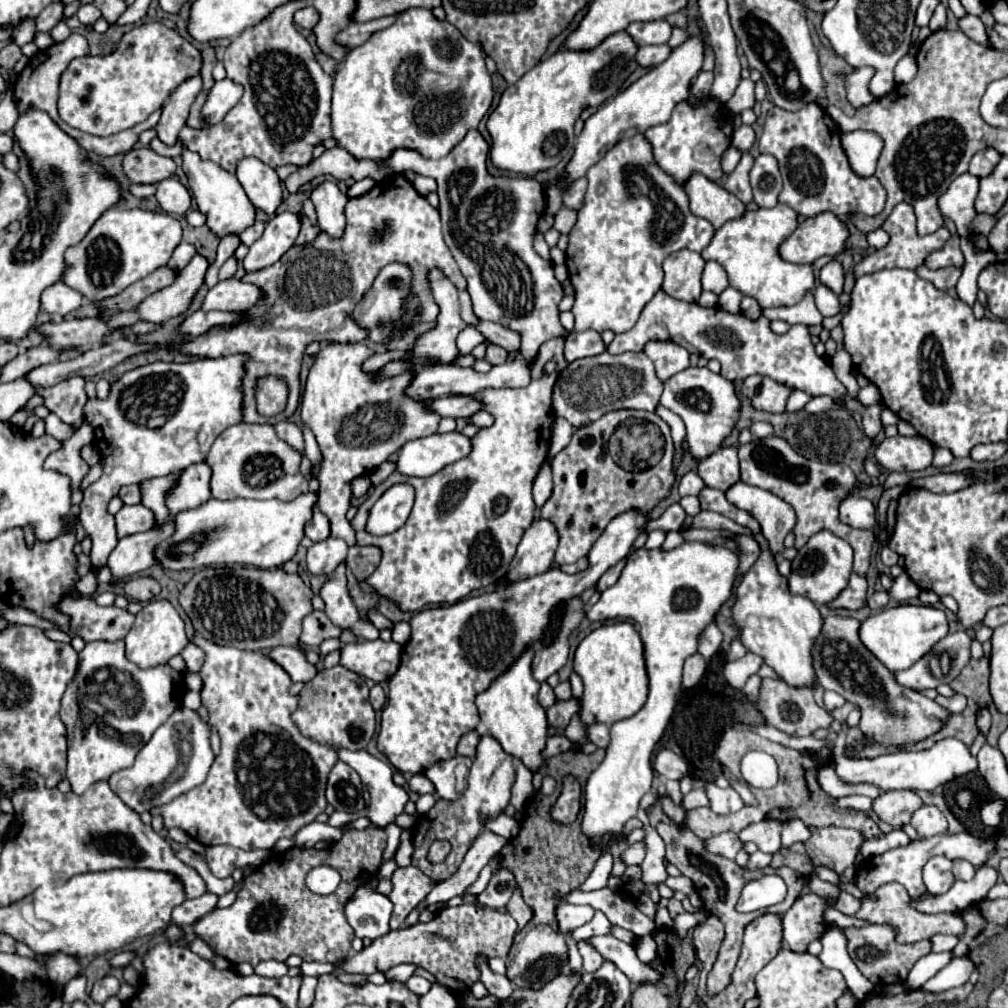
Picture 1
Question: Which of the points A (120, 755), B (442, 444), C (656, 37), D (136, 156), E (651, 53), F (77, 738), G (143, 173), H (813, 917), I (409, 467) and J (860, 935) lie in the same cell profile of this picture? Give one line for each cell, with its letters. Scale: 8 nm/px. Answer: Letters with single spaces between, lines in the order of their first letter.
A F
B I
C
D G
E
H
J

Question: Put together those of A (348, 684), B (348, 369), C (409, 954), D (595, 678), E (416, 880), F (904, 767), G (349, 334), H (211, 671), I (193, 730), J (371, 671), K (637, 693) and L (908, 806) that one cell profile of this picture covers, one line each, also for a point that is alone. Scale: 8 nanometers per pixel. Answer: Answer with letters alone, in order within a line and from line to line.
A
B
C
D K
E
F
G
H
I
J
L

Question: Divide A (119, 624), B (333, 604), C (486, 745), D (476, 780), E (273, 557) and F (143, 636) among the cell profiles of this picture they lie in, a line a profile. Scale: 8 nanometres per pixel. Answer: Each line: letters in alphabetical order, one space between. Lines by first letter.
A
B
C D
E
F

